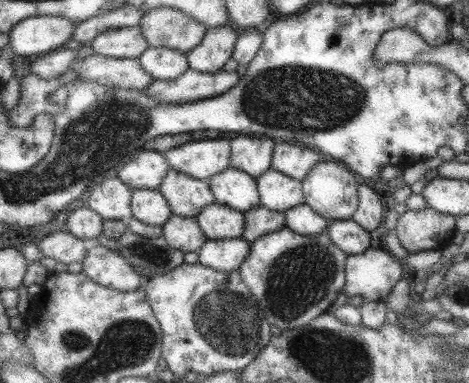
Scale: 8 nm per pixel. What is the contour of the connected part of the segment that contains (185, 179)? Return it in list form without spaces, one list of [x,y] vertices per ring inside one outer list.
[[[169,168],[161,179],[158,191],[169,205],[173,215],[195,218],[199,211],[214,203],[208,181]]]

